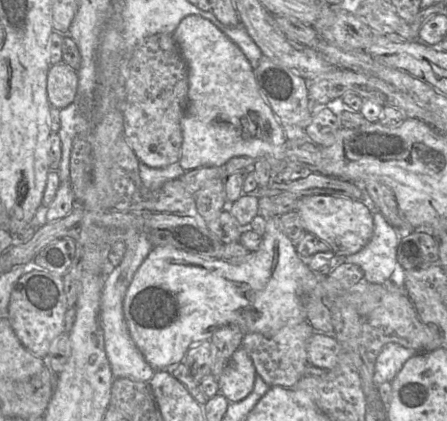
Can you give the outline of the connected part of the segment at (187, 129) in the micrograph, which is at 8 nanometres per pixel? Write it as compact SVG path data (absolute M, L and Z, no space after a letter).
M199 15L181 20L172 33L188 67L188 99L181 120L183 142L179 164L185 172L224 165L233 157L270 157L271 168L284 159L287 137L262 96L254 69L213 22Z

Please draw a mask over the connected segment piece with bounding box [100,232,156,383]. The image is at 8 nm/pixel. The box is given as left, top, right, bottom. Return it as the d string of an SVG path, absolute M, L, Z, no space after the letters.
M143 232L134 234L124 243L126 251L123 260L103 280L100 298L100 322L104 333L105 350L113 377L115 379L128 378L148 383L156 371L146 361L129 334L123 312L123 300L136 271L153 247Z

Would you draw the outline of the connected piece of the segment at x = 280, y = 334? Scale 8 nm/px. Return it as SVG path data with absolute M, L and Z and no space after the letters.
M303 320L281 328L271 337L259 333L246 333L241 348L247 352L255 366L256 374L266 384L270 387L292 388L303 377L304 370L309 365L306 345L314 332L310 323Z

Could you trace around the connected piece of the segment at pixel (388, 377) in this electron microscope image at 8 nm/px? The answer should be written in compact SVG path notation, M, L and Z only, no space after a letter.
M397 343L386 344L376 359L374 385L379 387L384 382L392 382L405 362L416 354L414 349L405 348Z

